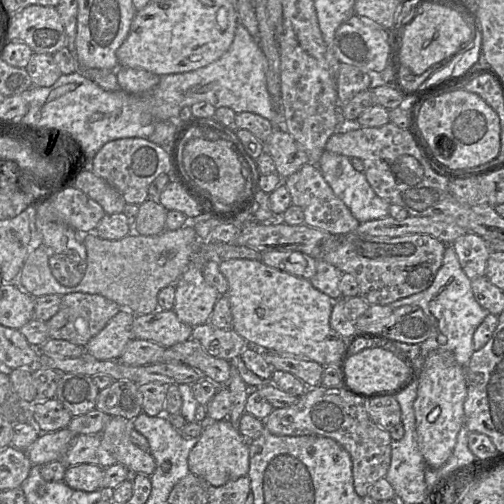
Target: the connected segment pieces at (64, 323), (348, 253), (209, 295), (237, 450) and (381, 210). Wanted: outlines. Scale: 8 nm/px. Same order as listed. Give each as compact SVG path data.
M98 294L63 295L58 312L46 322L48 337L85 347L120 310L116 302Z
M348 233L331 235L319 246L322 259L342 273L353 275L359 285L359 296L370 305L390 305L392 302L427 289L442 265L447 245L422 233L397 237L376 237Z
M190 262L174 286L175 301L173 311L178 319L191 327L207 323L215 303L221 295L213 286L205 281L202 267L199 263Z
M227 419L208 421L188 456L189 471L214 487L247 476L249 466L249 441Z
M324 150L317 166L334 194L360 223L389 215L390 204L374 192L364 173L353 168L349 157Z

